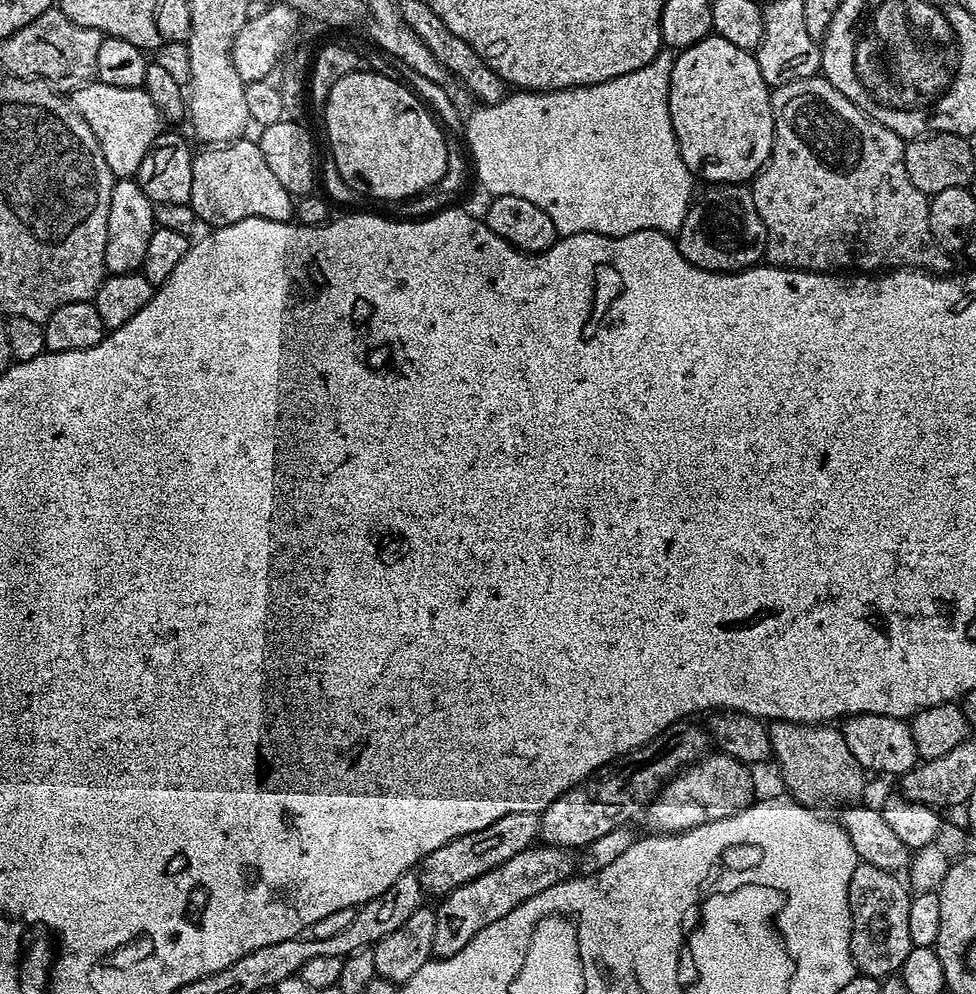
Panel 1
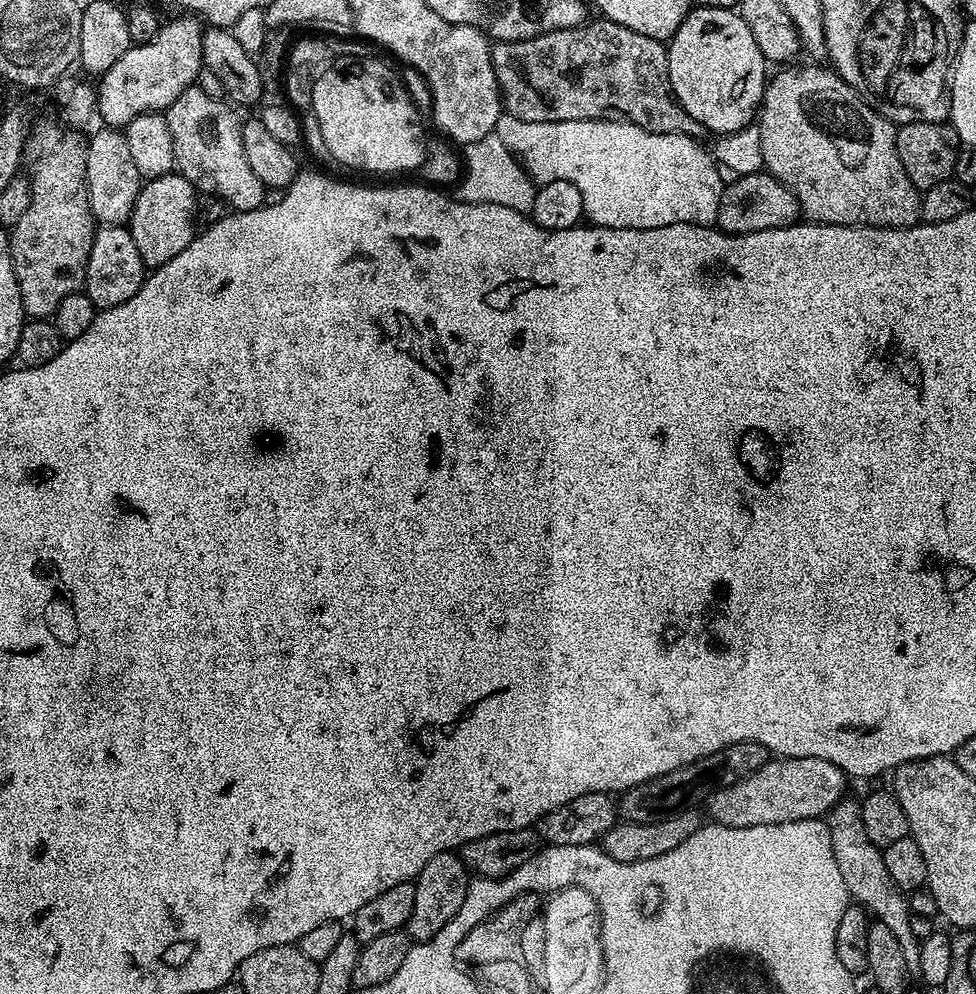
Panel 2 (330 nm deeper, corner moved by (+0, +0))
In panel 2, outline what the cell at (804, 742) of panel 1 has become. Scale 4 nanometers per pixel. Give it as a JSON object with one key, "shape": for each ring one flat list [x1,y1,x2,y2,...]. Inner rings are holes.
{"shape":[[851,798,841,800,828,813,826,823,830,830,830,842,834,846,834,858,838,862,838,870,842,870,842,878,848,888,849,897,857,905,867,909,879,923,890,926,890,930,894,930,894,938,898,938,902,946,902,954,906,958,909,977,919,977,920,941,912,933,909,901,905,893,897,888,890,878,890,870,886,870,883,851,874,842,870,842,866,834,866,826,862,822,860,804,852,801]]}

